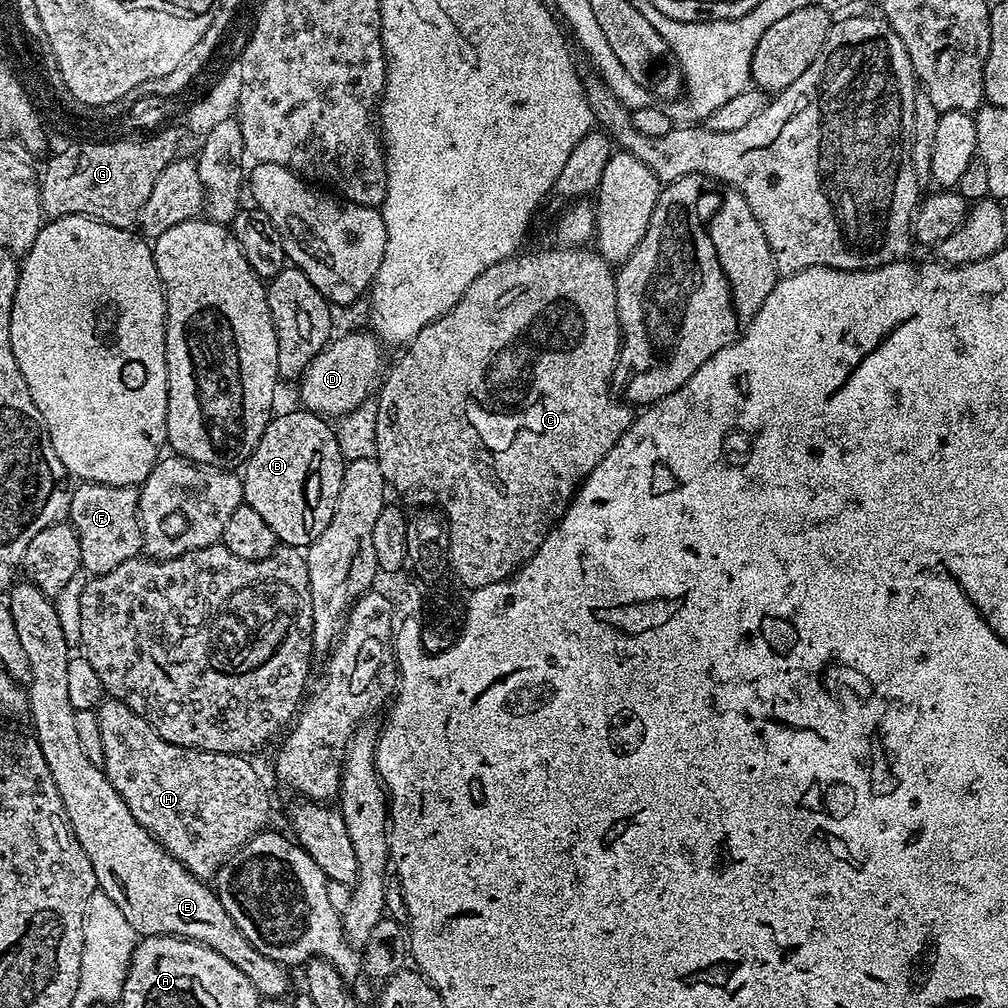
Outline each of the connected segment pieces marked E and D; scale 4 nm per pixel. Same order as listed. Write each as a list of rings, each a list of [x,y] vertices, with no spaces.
[[[103,767],[96,772],[56,772],[54,786],[58,786],[66,818],[82,850],[86,850],[90,866],[94,866],[97,889],[122,910],[137,934],[179,936],[222,954],[230,966],[238,966],[250,978],[261,998],[280,996],[287,990],[289,969],[250,946],[246,934],[234,926],[234,918],[226,914],[226,906],[222,906],[215,891],[209,885],[207,888],[201,877],[190,874],[130,814],[130,806],[114,790]]]
[[[368,332],[335,337],[327,348],[315,356],[314,361],[301,376],[298,384],[303,402],[301,405],[307,411],[330,418],[348,415],[359,408],[369,399],[368,394],[375,391],[382,374],[383,366],[378,347],[379,341],[375,335]]]

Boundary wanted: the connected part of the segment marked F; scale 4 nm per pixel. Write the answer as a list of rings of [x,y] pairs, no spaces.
[[[87,482],[73,487],[67,519],[78,534],[80,566],[89,577],[106,574],[114,570],[114,566],[122,566],[122,562],[141,555],[144,539],[140,529],[139,501],[140,493],[136,488]]]

